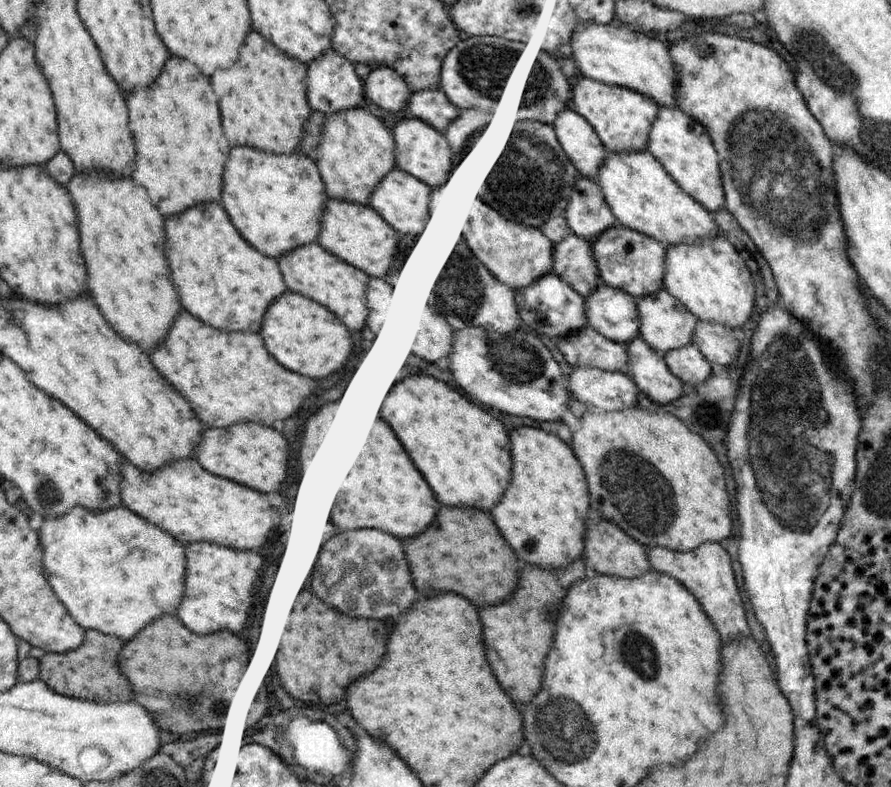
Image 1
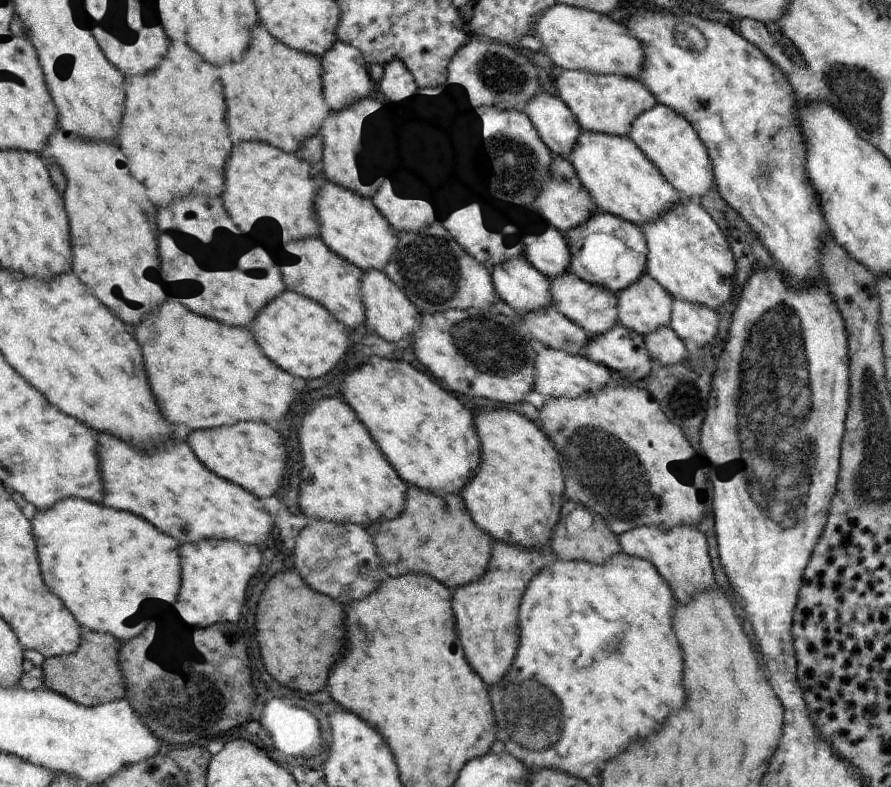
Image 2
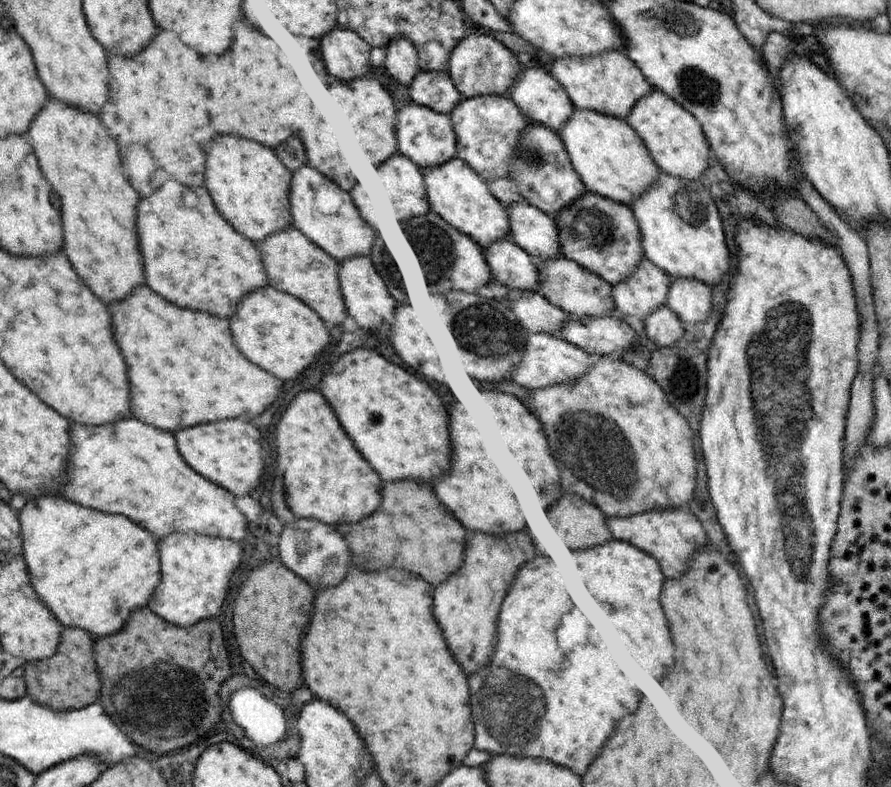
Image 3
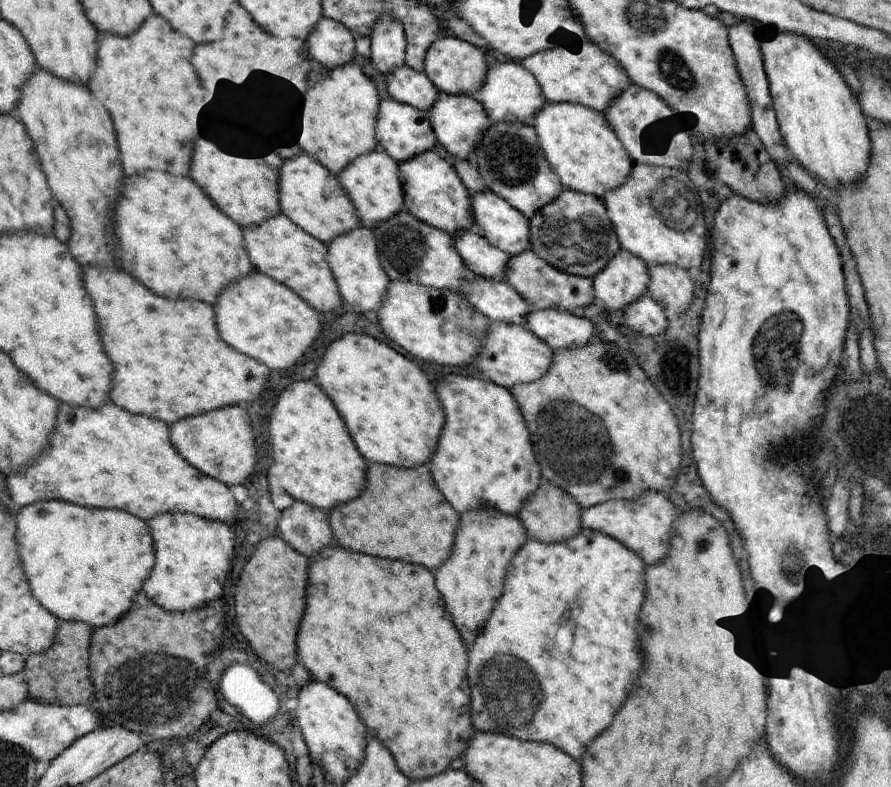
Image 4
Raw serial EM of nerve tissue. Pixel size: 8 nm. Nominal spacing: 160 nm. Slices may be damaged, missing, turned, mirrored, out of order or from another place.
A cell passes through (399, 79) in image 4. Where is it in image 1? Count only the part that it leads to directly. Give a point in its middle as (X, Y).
(432, 107)

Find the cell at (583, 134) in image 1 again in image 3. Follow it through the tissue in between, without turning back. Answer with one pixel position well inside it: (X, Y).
(541, 97)

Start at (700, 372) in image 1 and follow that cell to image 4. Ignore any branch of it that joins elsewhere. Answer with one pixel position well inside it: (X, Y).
(646, 315)

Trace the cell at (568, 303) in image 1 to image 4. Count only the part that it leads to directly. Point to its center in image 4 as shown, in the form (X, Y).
(485, 261)

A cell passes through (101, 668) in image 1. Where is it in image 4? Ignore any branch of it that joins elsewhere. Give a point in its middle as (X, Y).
(62, 676)

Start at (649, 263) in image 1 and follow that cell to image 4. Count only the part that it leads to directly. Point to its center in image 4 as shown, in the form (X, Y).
(575, 235)

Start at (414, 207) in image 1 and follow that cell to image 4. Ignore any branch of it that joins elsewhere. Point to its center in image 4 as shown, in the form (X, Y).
(374, 183)

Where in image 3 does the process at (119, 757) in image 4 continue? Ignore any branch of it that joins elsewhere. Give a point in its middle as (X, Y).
(65, 782)

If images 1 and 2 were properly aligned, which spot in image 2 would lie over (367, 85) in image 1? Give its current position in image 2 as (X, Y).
(387, 93)

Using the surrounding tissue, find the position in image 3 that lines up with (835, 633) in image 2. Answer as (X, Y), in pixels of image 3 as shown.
(840, 630)

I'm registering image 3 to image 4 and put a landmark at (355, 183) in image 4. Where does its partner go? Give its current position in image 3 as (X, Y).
(348, 187)

